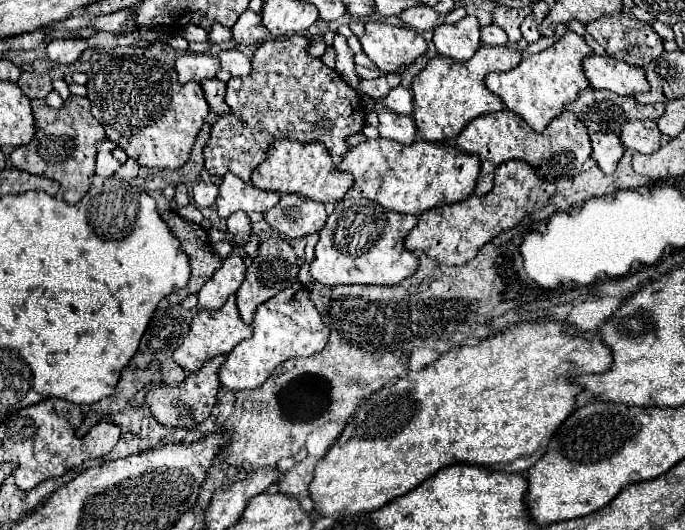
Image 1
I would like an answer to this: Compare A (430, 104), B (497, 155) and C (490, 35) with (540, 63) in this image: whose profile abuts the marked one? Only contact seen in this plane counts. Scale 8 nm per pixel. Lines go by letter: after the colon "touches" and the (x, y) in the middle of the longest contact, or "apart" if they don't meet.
A: touches (498, 71)
B: touches (527, 123)
C: apart

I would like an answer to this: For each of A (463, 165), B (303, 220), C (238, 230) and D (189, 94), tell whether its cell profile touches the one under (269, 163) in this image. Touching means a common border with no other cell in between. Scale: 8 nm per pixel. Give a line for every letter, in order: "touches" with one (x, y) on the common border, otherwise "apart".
A: touches (347, 172)
B: touches (303, 196)
C: apart
D: apart

